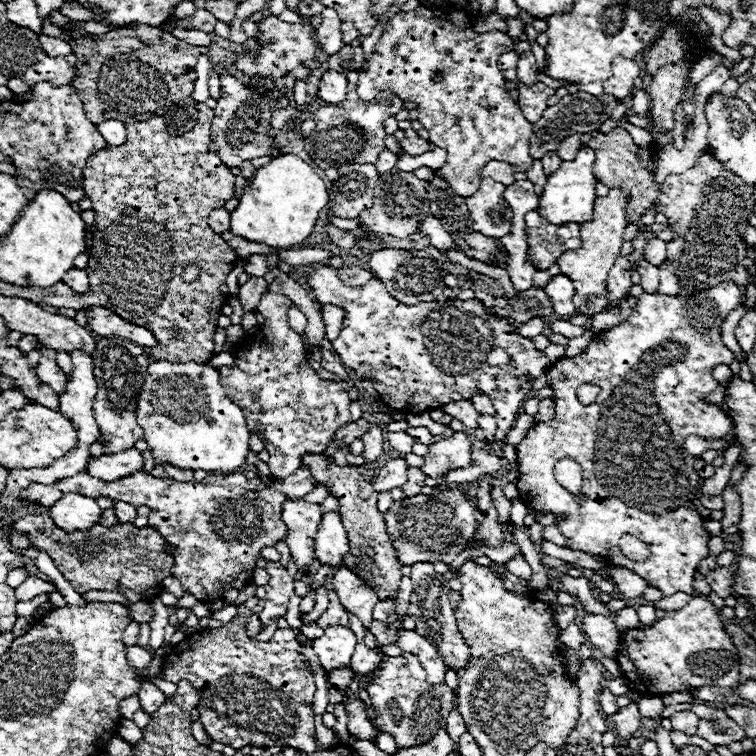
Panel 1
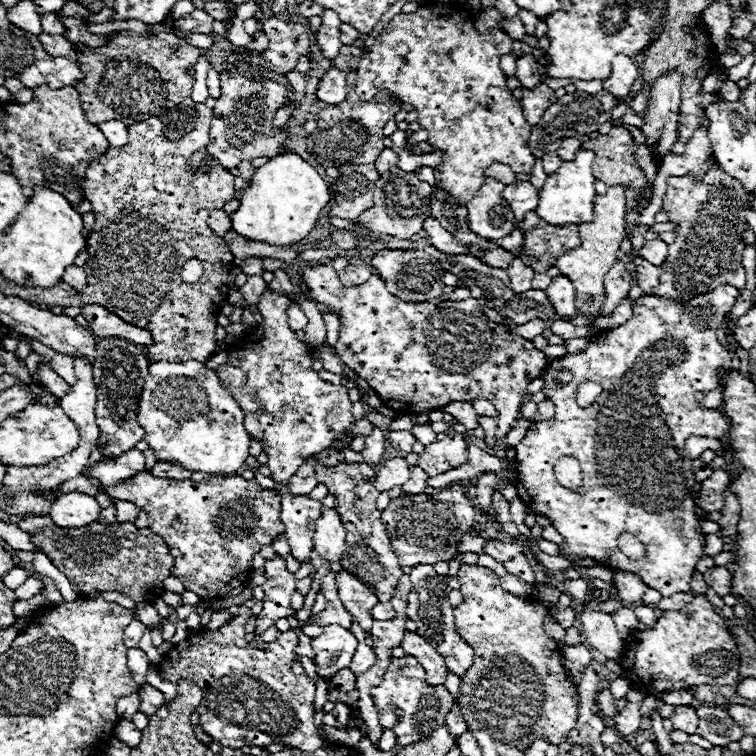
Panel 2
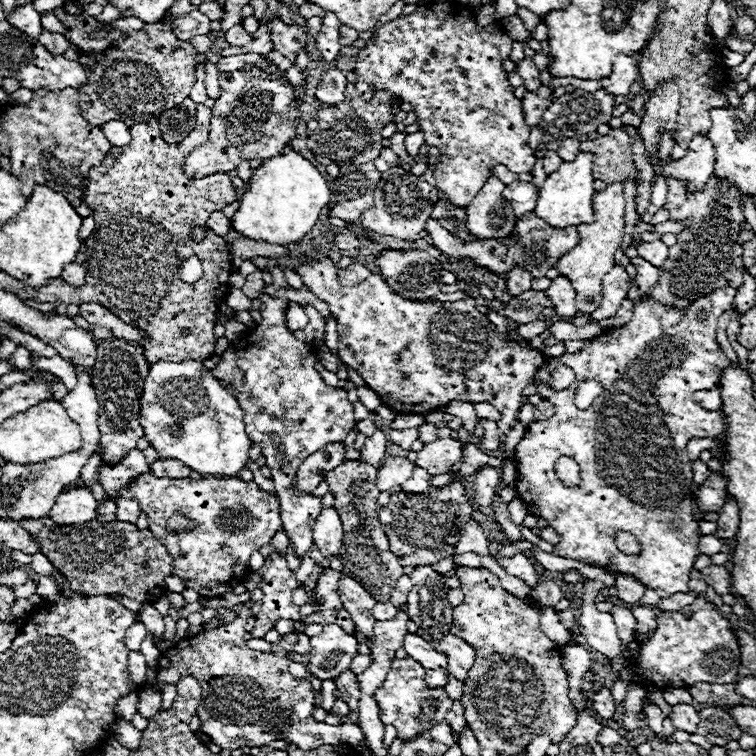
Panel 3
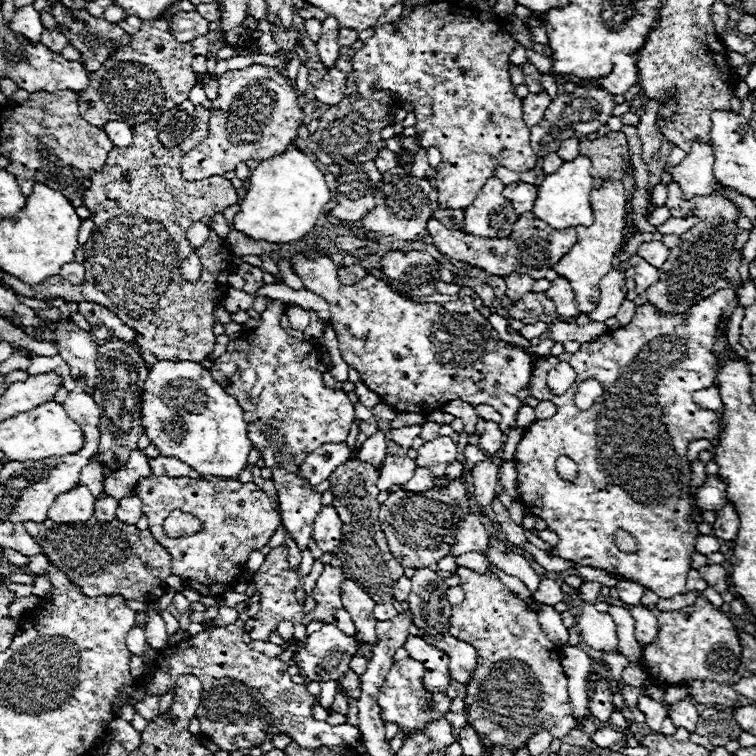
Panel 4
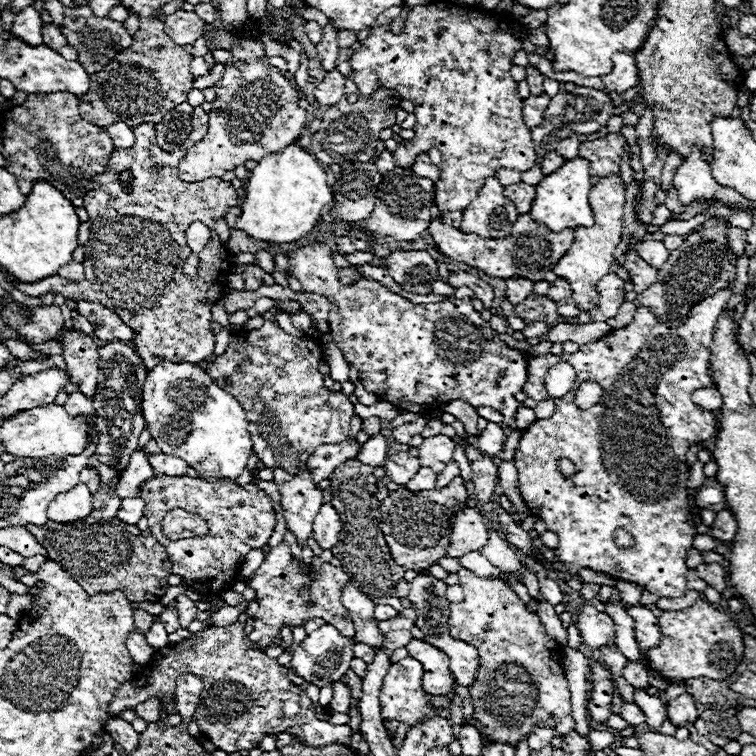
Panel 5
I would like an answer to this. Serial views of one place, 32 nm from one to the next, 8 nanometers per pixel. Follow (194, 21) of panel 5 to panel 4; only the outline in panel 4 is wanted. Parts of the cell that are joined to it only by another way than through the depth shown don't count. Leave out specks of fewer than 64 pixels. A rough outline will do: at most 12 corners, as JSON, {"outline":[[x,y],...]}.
{"outline":[[178,12],[168,18],[176,42],[192,42],[208,32],[208,20],[198,12]]}

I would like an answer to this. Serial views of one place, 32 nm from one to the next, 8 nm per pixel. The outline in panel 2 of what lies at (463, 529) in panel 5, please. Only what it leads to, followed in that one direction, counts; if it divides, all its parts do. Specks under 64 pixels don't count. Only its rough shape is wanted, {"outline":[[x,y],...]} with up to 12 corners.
{"outline":[[472,528],[464,534],[458,552],[484,554],[486,538]]}

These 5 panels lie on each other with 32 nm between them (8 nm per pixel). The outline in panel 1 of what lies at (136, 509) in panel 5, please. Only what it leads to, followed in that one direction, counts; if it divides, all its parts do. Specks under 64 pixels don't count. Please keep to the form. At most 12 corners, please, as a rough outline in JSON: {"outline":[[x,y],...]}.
{"outline":[[116,500],[118,524],[134,522],[136,506]]}

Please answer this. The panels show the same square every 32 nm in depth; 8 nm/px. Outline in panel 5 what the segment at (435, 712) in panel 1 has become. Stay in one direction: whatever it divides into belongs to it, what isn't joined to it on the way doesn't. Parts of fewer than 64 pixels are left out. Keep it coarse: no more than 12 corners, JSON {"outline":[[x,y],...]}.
{"outline":[[410,656],[382,680],[382,718],[408,726],[450,702],[422,690],[422,664]]}

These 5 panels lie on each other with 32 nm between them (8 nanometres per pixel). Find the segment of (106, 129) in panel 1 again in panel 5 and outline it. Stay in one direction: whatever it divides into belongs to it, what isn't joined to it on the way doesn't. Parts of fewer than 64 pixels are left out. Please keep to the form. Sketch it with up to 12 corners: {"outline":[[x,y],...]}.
{"outline":[[124,122],[110,124],[108,134],[116,150],[134,146],[134,132]]}

